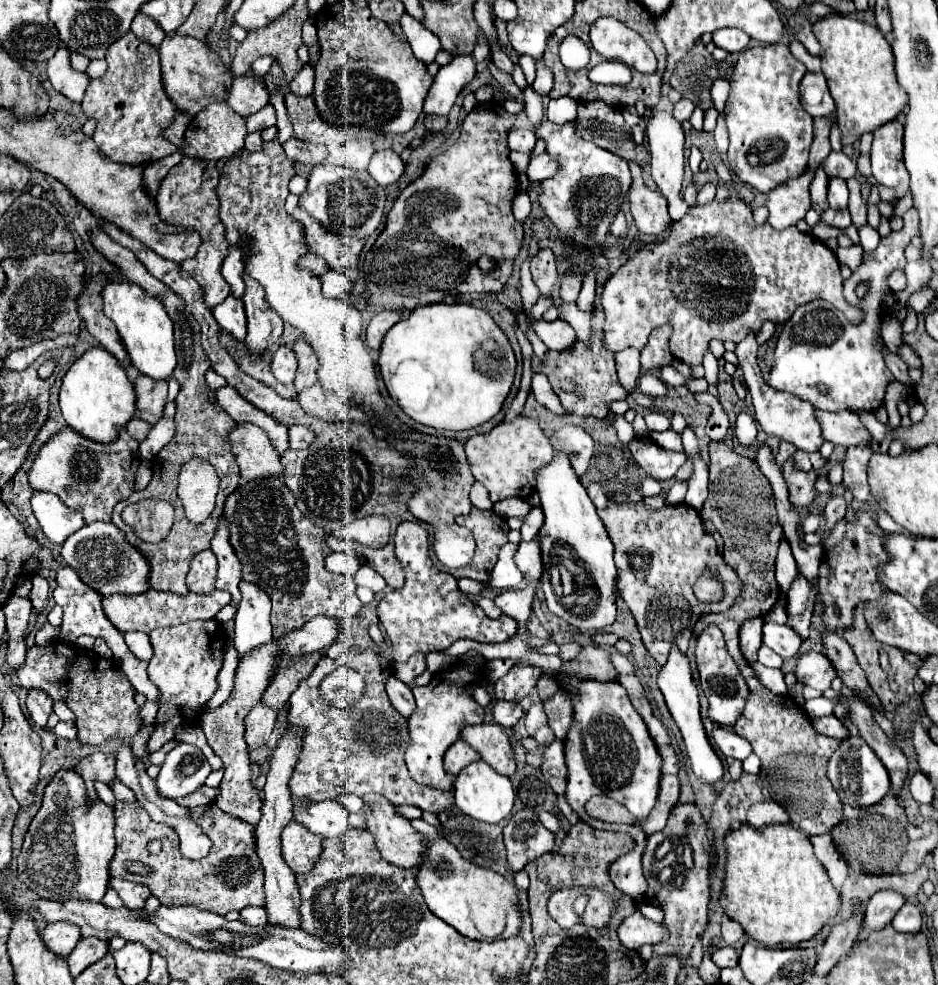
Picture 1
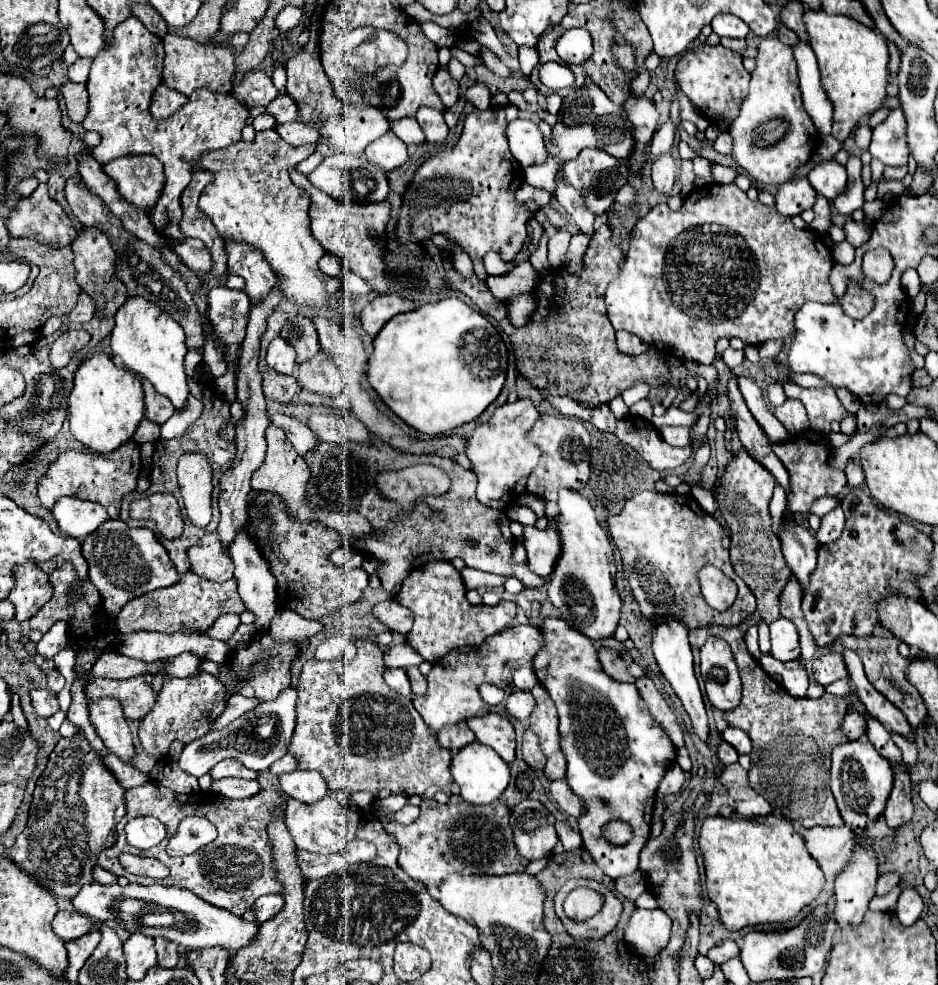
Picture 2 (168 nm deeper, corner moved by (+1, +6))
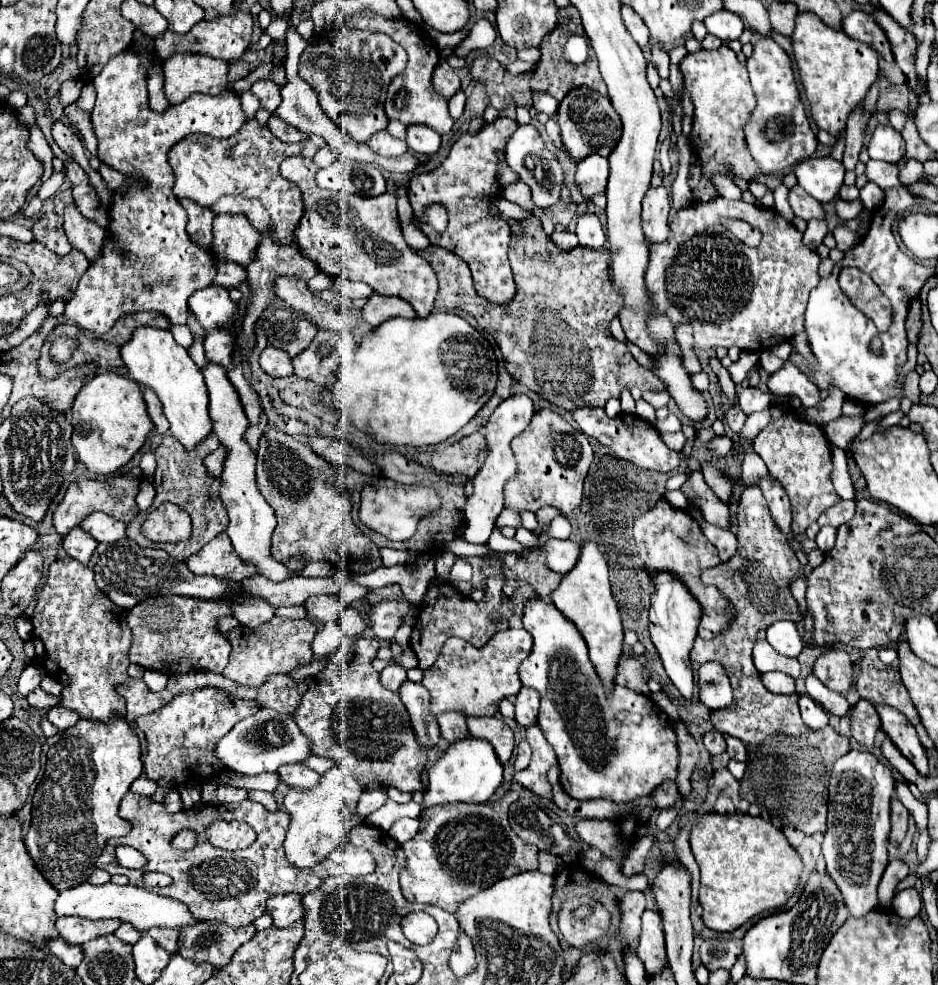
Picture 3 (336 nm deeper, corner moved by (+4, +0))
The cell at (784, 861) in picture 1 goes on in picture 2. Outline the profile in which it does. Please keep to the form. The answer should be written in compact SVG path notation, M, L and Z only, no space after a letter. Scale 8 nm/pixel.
M765 815L757 819L745 819L745 817L707 817L701 825L699 845L705 861L705 887L709 893L709 899L717 905L721 923L729 931L739 931L743 927L755 927L755 925L783 925L787 927L793 923L799 913L811 905L823 891L825 875L817 861L809 855L803 835L795 829L795 825L783 817L777 815Z

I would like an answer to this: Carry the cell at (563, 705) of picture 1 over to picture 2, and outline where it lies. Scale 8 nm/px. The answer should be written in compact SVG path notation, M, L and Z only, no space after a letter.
M513 691L507 697L505 709L507 709L507 715L515 719L527 719L535 709L535 697L531 695L531 691Z

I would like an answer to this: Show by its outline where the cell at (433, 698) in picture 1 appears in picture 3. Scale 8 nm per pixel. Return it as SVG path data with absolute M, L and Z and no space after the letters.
M506 629L496 631L484 647L474 647L464 639L452 637L444 643L436 663L424 671L422 685L430 691L432 713L440 715L444 711L462 711L474 717L496 715L502 699L516 695L522 687L518 677L520 663L532 651L532 637L526 629Z

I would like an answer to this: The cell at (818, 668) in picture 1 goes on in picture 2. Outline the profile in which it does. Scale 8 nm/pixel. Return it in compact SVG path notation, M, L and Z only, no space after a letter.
M827 653L827 655L823 655L823 659L813 661L813 679L819 685L825 687L843 677L847 677L847 667L845 667L841 655Z

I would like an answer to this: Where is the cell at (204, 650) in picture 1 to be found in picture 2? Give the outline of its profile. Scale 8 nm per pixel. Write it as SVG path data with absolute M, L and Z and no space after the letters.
M197 671L191 677L171 677L167 673L157 673L163 677L163 689L157 695L155 707L149 711L147 717L143 717L139 725L139 739L141 747L155 757L157 761L163 761L167 757L171 741L179 739L183 743L189 743L197 737L203 737L209 729L209 725L223 713L225 709L225 691L219 679L205 671Z

